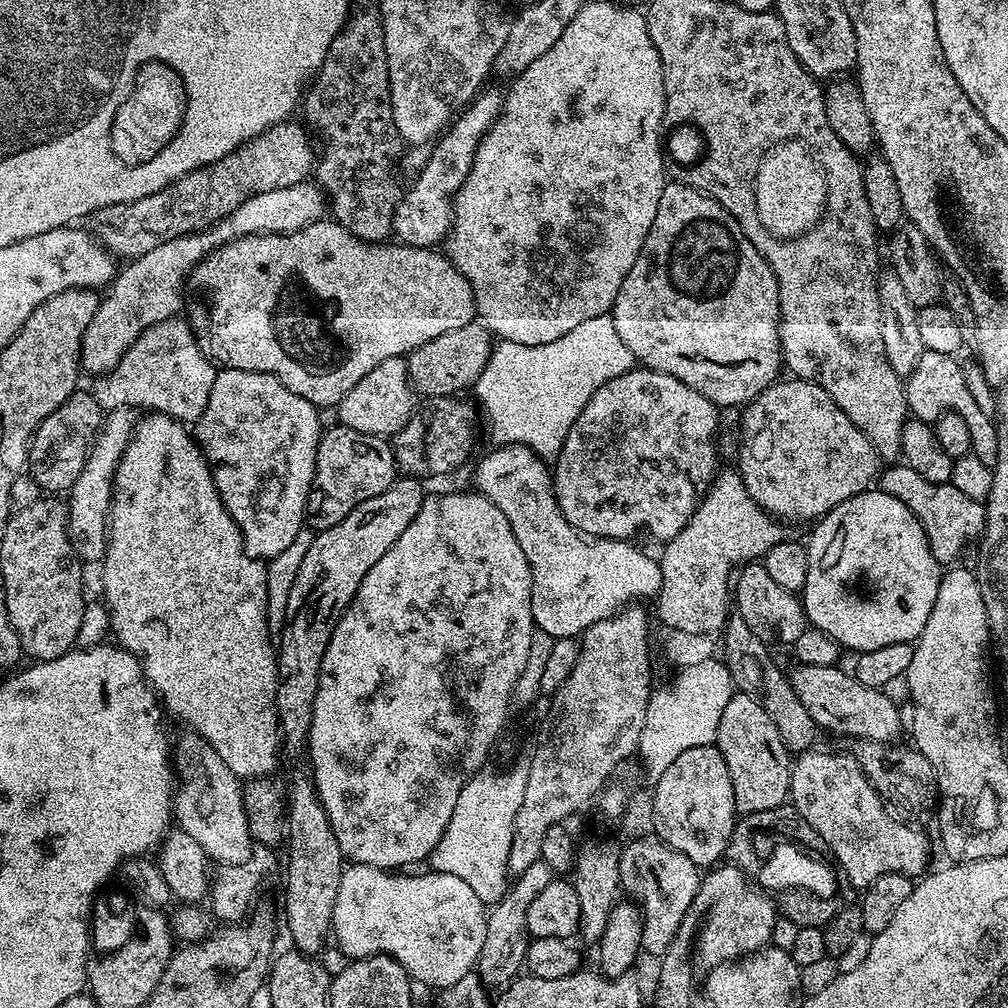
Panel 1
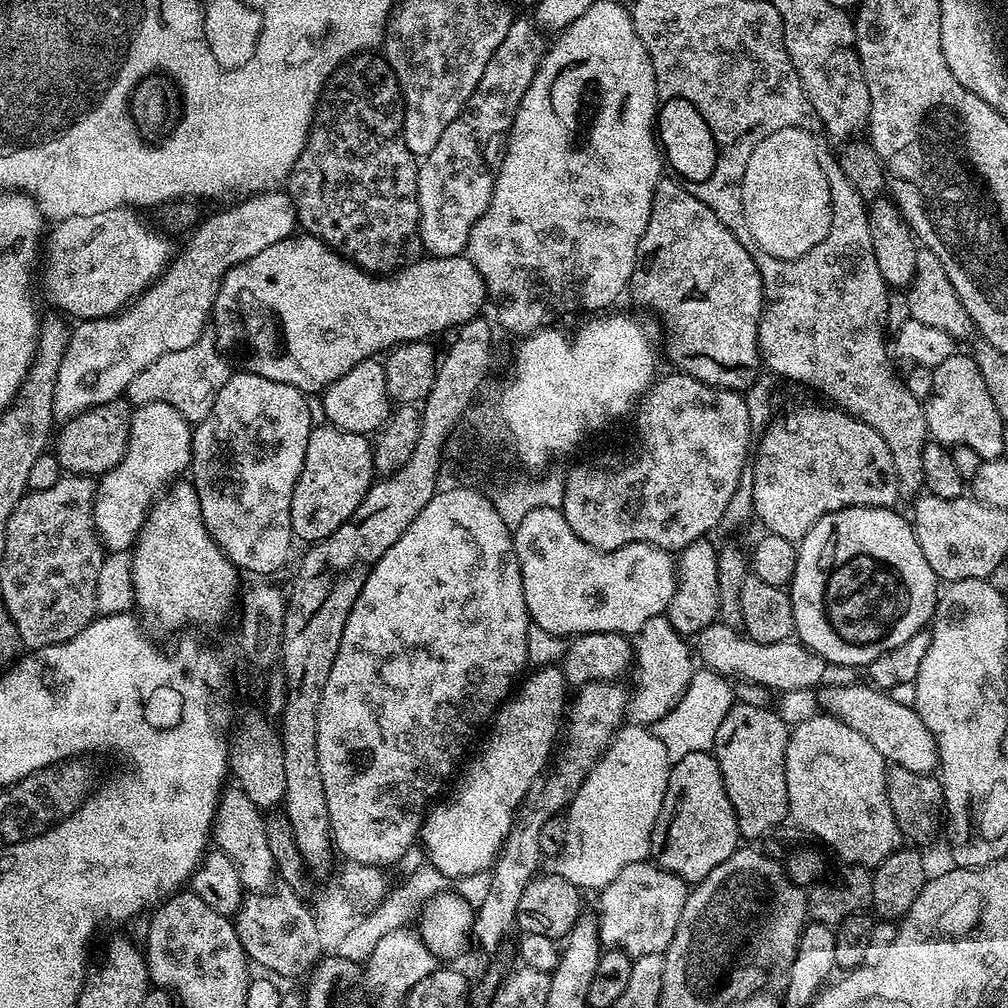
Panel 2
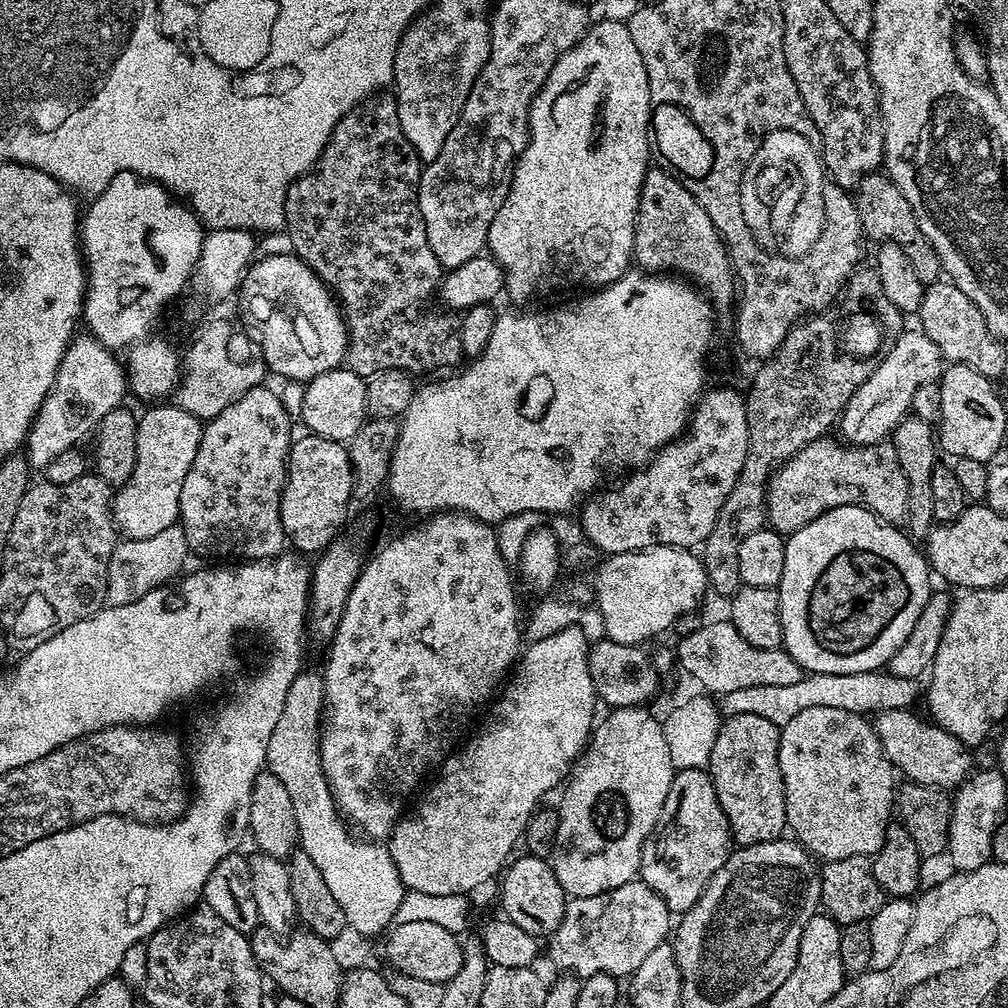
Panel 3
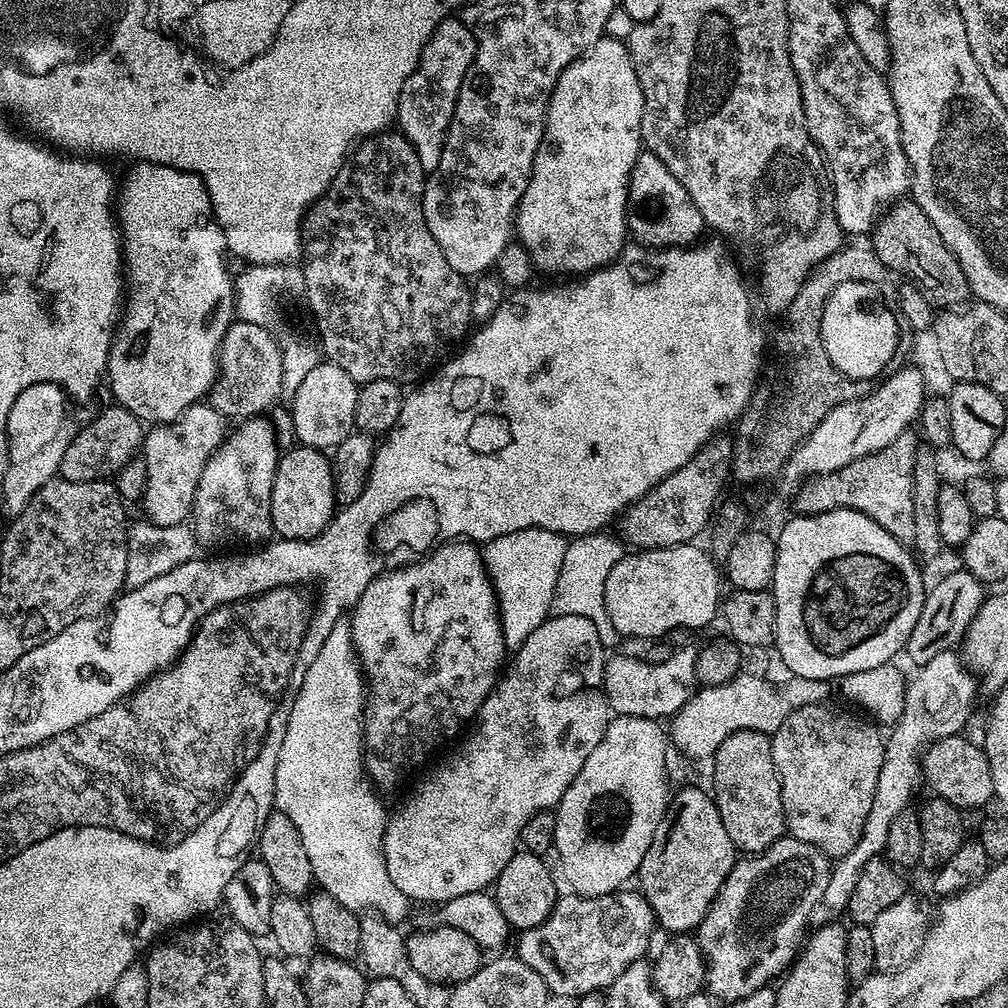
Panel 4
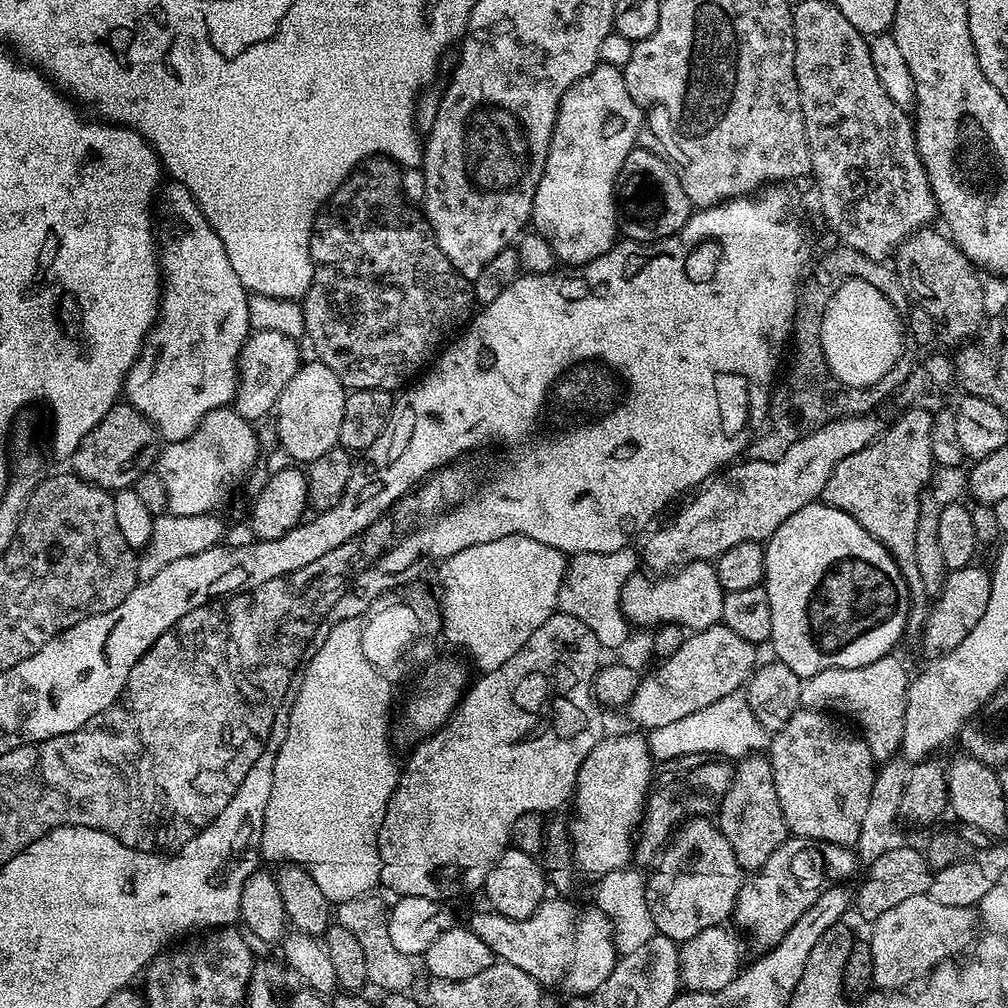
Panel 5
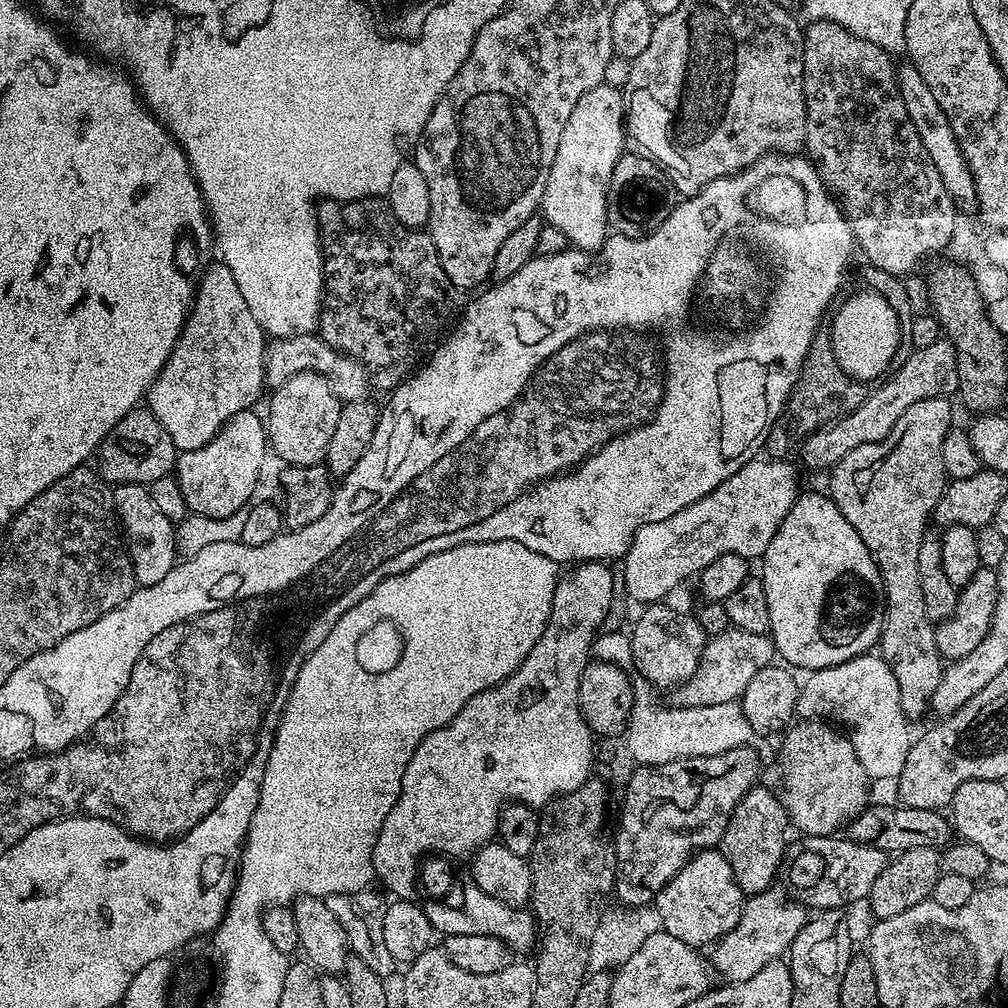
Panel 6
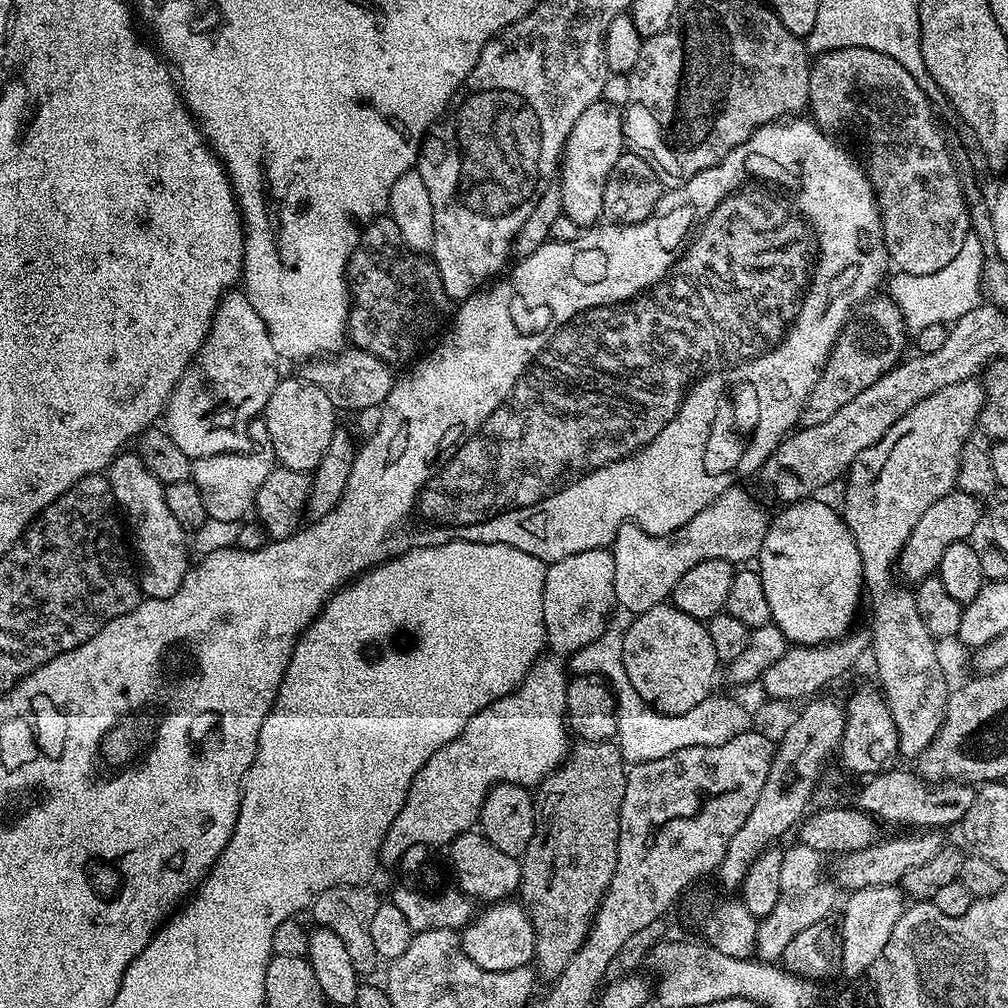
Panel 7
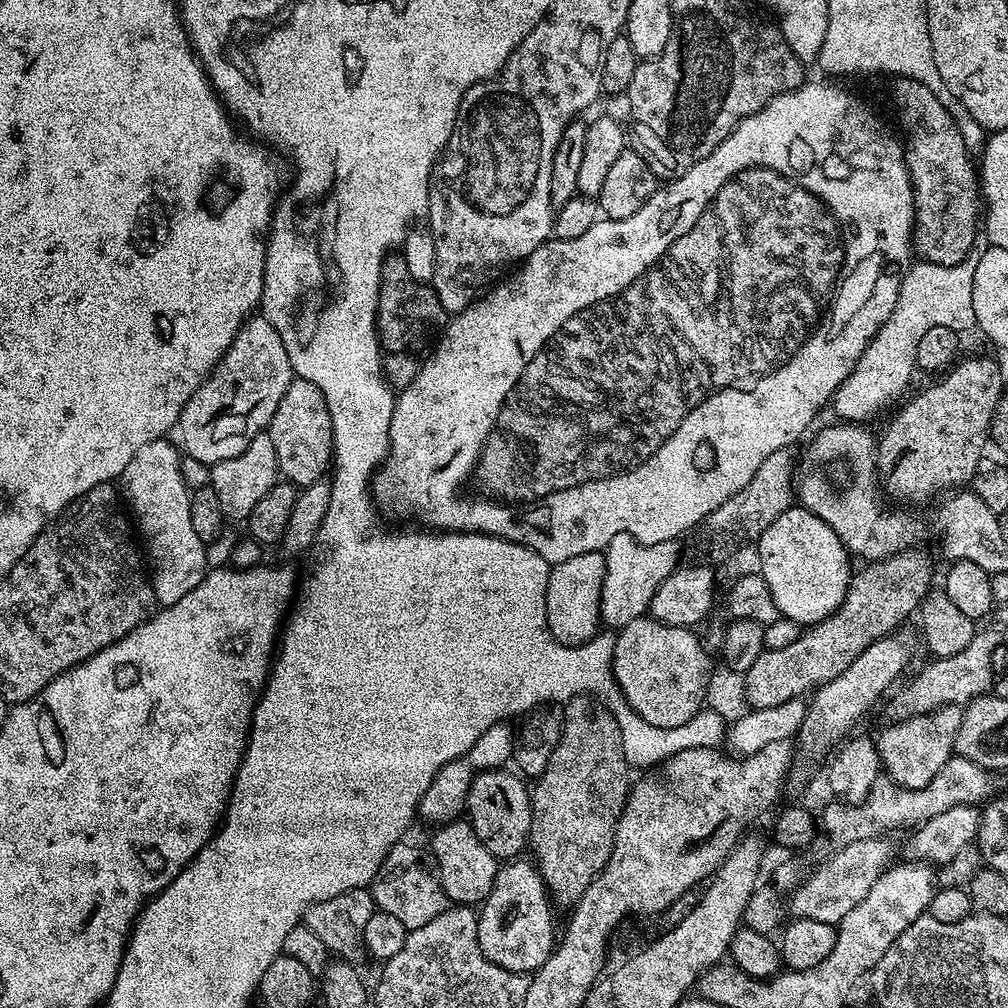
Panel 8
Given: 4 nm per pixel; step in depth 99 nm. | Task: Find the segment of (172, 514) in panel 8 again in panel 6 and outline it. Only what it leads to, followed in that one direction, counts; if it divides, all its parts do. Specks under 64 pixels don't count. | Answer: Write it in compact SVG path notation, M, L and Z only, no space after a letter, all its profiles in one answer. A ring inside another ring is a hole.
M118 484L115 485L112 494L112 503L116 506L119 527L126 541L128 556L132 560L132 575L136 577L139 587L154 586L156 582L162 582L166 574L178 563L178 551L176 545L177 525L154 503L154 498L150 498L147 487L142 484Z

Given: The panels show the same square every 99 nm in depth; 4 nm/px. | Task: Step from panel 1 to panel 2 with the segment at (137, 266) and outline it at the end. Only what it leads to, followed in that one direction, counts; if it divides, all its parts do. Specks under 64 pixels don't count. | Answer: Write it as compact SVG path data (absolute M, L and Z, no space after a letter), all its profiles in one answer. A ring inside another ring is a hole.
M284 190L257 194L226 207L228 208L222 212L214 213L209 220L201 219L195 225L196 233L189 238L188 245L181 252L179 249L175 253L164 273L123 312L108 316L105 320L81 320L75 325L77 328L71 329L68 345L58 366L52 395L52 415L57 421L73 420L78 414L88 412L92 408L101 408L103 404L119 401L127 393L128 386L135 376L146 370L146 366L162 358L162 354L194 346L194 342L198 342L200 335L206 330L207 324L204 323L207 320L209 323L212 306L224 275L234 266L254 258L254 254L262 254L266 246L282 242L298 228L292 199Z

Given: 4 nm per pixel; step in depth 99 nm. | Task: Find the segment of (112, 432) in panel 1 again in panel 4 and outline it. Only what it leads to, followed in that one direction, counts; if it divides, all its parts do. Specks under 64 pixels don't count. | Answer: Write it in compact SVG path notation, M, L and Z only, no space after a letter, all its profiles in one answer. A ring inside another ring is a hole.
M207 402L192 404L168 424L149 427L144 434L142 459L146 462L146 490L142 507L149 521L160 527L178 526L191 517L198 478L226 435L226 418Z

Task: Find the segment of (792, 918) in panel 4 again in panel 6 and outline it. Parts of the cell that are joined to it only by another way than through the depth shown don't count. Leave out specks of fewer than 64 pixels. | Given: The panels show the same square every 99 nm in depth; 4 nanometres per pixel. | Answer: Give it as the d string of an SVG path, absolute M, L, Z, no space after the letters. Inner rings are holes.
M840 834L804 836L793 848L791 845L790 855L786 860L787 887L794 893L795 899L809 909L844 910L847 909L847 904L867 898L878 874L882 874L888 862L889 857L881 849L876 849L874 845L859 844Z

